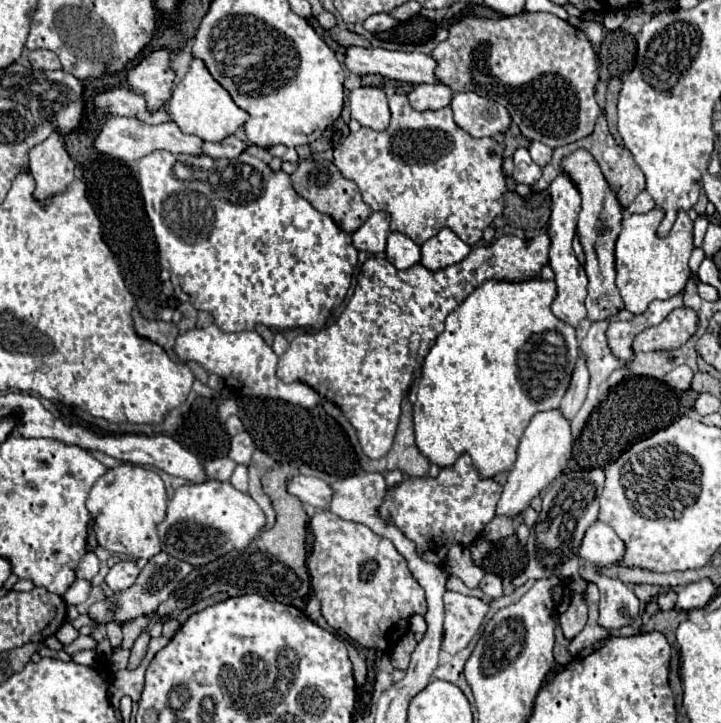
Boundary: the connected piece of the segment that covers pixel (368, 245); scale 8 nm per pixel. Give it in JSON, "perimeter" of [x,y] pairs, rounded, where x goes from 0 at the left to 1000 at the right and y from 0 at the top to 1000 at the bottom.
{"perimeter":[[[531,292],[517,295],[492,322],[490,322],[490,342],[498,347],[509,347],[526,353],[534,347],[534,333],[540,328],[540,306],[542,300]]]}

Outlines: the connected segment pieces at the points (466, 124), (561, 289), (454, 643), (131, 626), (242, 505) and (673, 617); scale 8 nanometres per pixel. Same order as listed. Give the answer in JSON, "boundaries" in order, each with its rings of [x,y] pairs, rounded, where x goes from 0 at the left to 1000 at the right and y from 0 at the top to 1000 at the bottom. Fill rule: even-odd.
{"boundaries":[[[[628,129],[626,151],[631,170],[653,189],[684,189],[703,181],[709,162],[703,151],[662,129]]],[[[773,242],[773,248],[761,259],[764,267],[764,300],[759,308],[759,325],[764,331],[761,342],[761,367],[770,378],[773,391],[773,411],[764,419],[764,430],[781,441],[784,447],[800,452],[806,441],[811,441],[811,408],[814,408],[814,380],[811,372],[806,372],[806,364],[800,361],[800,353],[792,342],[798,325],[800,325],[800,300],[806,292],[806,270],[798,261],[798,256],[786,248],[786,242]]],[[[617,817],[617,876],[612,898],[631,906],[645,898],[670,862],[675,837],[662,826]]],[[[187,853],[187,856],[179,856],[171,862],[169,877],[171,884],[168,887],[166,895],[172,898],[182,898],[184,889],[196,878],[196,870],[204,864],[204,853]]],[[[318,665],[259,668],[243,679],[232,698],[232,712],[218,729],[223,759],[232,768],[265,781],[287,781],[323,759],[343,757],[368,729],[368,710],[348,685],[334,682]]],[[[939,842],[914,845],[889,867],[889,873],[917,873],[925,881],[925,887],[936,892],[936,870],[947,856],[953,856],[950,845],[939,845]]]]}

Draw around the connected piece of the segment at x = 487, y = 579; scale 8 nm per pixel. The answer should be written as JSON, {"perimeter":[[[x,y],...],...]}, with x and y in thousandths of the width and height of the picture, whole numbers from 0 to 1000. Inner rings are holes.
{"perimeter":[[[673,793],[673,798],[667,801],[664,812],[678,823],[678,826],[695,826],[698,815],[695,815],[695,801],[684,793]]]}

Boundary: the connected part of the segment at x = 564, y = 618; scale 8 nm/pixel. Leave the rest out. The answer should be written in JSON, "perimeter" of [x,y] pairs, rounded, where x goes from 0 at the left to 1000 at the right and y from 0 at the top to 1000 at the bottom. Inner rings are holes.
{"perimeter":[[[798,826],[789,837],[789,842],[784,848],[778,848],[775,853],[775,864],[778,873],[784,878],[784,884],[795,884],[800,876],[806,876],[806,870],[814,862],[814,834],[806,826]]]}

